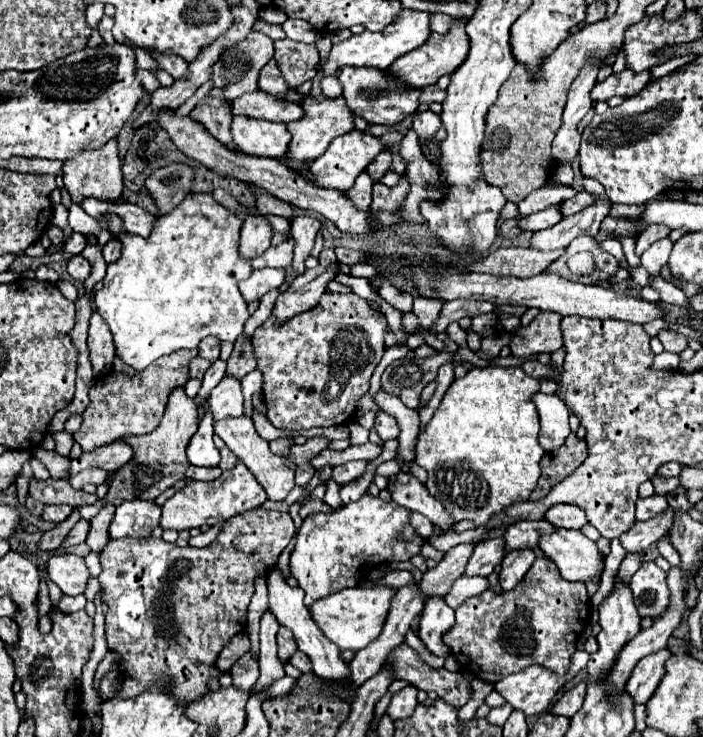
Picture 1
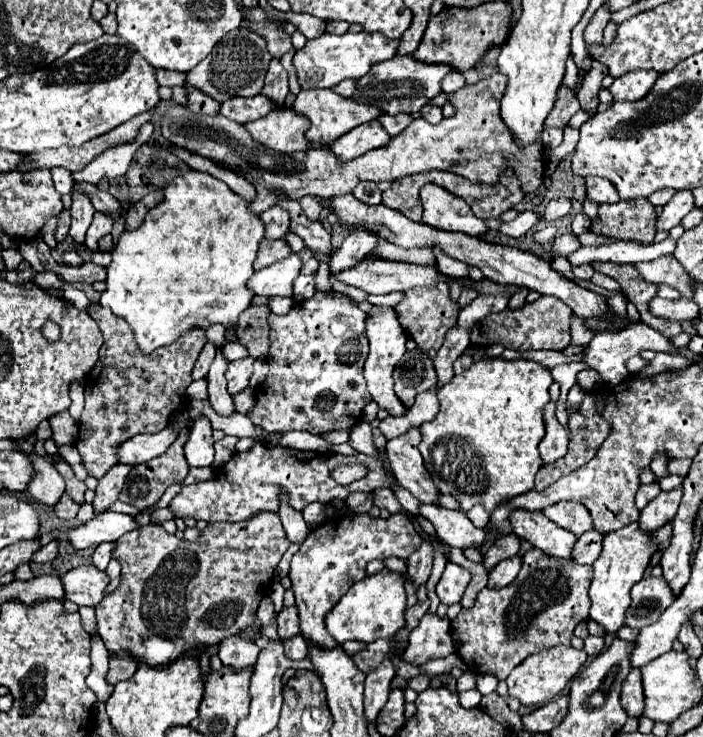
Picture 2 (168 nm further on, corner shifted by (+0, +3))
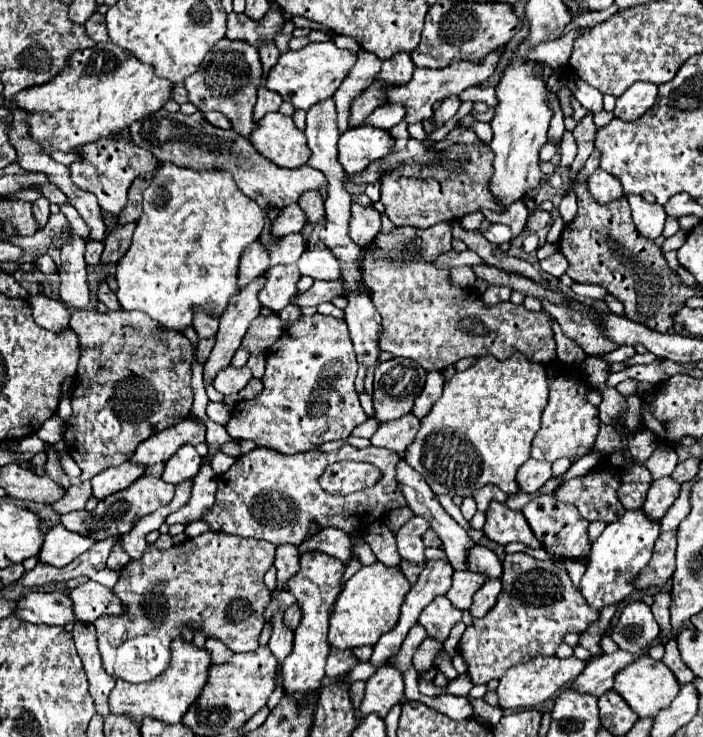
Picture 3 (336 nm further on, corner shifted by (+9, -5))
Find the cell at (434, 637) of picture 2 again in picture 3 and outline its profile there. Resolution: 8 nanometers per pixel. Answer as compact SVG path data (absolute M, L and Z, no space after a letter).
M387 664L367 680L361 716L365 718L367 714L377 712L385 718L389 708L393 704L399 704L401 698L403 698L403 672L397 666Z

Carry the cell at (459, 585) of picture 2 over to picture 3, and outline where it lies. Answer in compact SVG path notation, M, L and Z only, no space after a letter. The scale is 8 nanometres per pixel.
M437 596L419 616L419 622L425 626L427 634L445 642L453 624L461 620L461 610L453 606L447 596Z

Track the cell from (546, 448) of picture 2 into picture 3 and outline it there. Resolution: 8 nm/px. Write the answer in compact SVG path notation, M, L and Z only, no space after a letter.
M529 458L517 474L517 484L523 492L535 492L551 478L551 474L551 462Z

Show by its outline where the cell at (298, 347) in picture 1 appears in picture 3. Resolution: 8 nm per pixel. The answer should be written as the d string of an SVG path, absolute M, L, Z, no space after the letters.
M323 314L301 316L297 322L285 326L281 338L269 348L265 374L261 378L263 392L249 402L239 400L225 428L235 440L253 440L257 446L269 446L281 454L309 452L319 448L323 442L345 440L355 426L367 420L353 386L355 376L357 360L347 332L347 322Z

